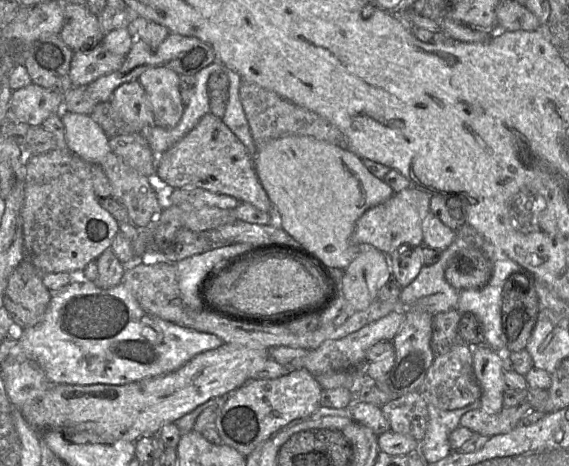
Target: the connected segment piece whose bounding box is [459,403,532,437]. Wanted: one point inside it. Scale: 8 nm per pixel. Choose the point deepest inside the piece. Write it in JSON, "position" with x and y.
{"position":[478,421]}

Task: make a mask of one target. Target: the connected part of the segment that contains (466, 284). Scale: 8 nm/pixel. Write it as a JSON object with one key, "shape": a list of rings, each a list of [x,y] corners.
{"shape":[[[477,248],[459,251],[449,262],[444,276],[457,291],[481,289],[490,280],[493,272],[491,261]]]}

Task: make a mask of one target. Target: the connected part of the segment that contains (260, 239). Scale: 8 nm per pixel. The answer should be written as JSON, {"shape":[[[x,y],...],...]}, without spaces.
{"shape":[[[241,220],[201,231],[211,241],[212,248],[227,246],[232,243],[249,243],[250,247],[269,243],[285,244],[293,247],[304,247],[287,233],[277,220],[270,224],[253,224]]]}

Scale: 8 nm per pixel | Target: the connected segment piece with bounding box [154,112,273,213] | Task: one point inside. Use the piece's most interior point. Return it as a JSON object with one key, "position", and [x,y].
{"position":[210,156]}

